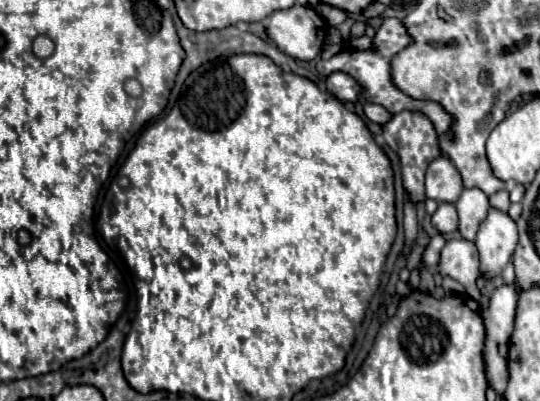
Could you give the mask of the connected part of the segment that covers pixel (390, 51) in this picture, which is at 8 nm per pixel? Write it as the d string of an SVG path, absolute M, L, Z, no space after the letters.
M385 17L381 27L377 29L375 37L373 37L373 47L371 49L343 49L341 53L333 55L331 59L319 59L317 61L317 71L321 75L329 75L333 71L343 71L347 75L351 75L359 85L361 85L361 99L363 101L369 101L369 103L377 103L377 105L383 105L391 115L393 113L401 113L405 109L409 111L417 111L417 113L423 113L435 127L437 135L443 135L451 129L453 125L453 115L447 113L443 109L443 105L439 105L437 101L419 101L419 99L413 99L409 97L407 93L399 91L395 85L393 85L393 79L391 79L391 59L401 51L405 49L407 45L411 45L413 39L411 35L407 33L405 25L401 23L401 19L395 19L395 17Z

